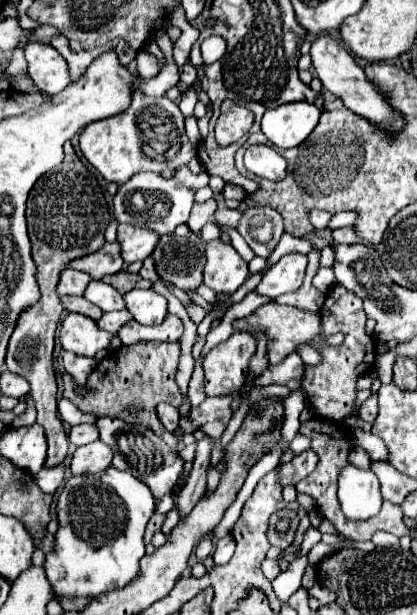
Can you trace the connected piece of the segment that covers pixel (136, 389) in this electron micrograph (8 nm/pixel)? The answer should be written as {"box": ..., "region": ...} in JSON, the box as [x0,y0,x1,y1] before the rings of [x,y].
{"box":[63,341,185,449],"region":[[[157,341],[157,343],[137,343],[131,347],[123,345],[121,349],[111,351],[111,355],[107,355],[103,361],[99,361],[97,367],[89,373],[87,383],[89,383],[89,387],[93,387],[93,393],[87,397],[79,397],[73,391],[73,387],[75,387],[73,377],[69,373],[63,373],[63,383],[65,383],[63,397],[69,399],[79,409],[83,409],[83,413],[91,413],[95,417],[117,417],[123,421],[143,419],[141,425],[149,427],[171,449],[177,449],[177,439],[173,437],[173,433],[163,429],[163,425],[155,413],[157,403],[161,403],[161,401],[174,404],[176,408],[185,401],[185,397],[181,395],[181,389],[175,381],[177,365],[179,365],[179,343],[159,343]]]}

